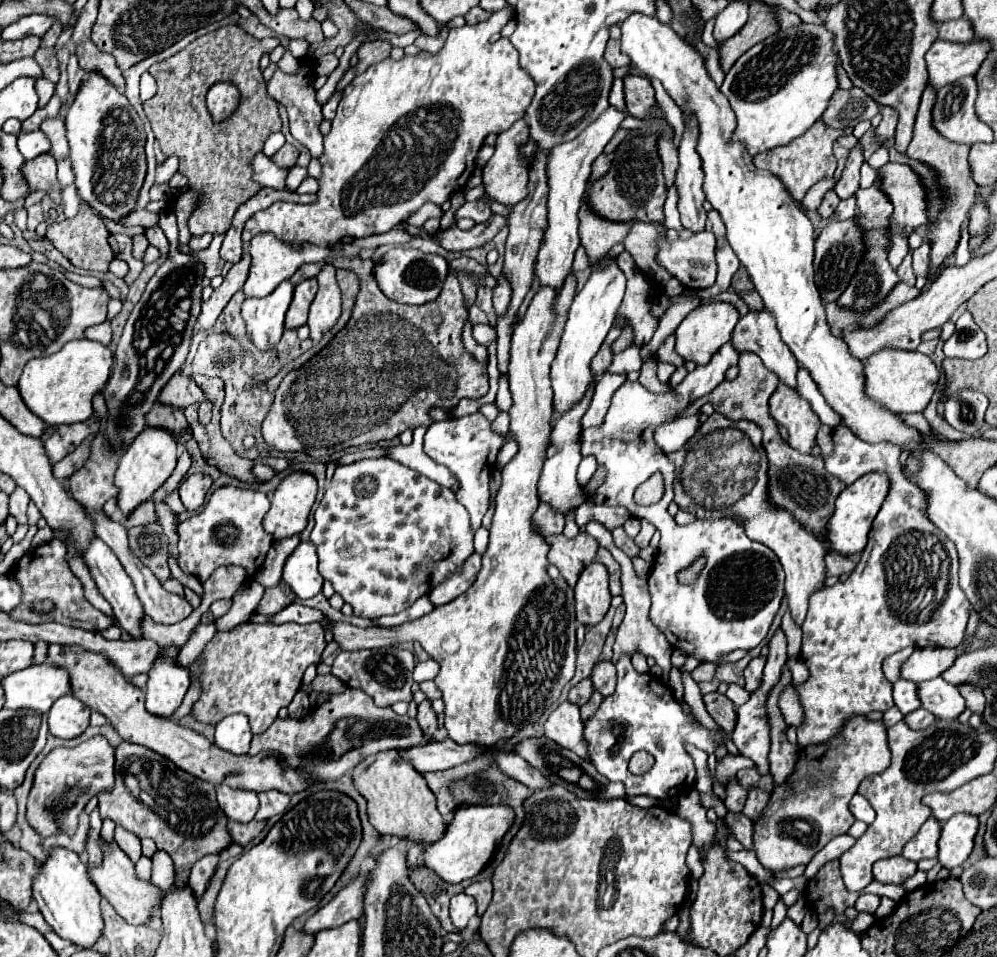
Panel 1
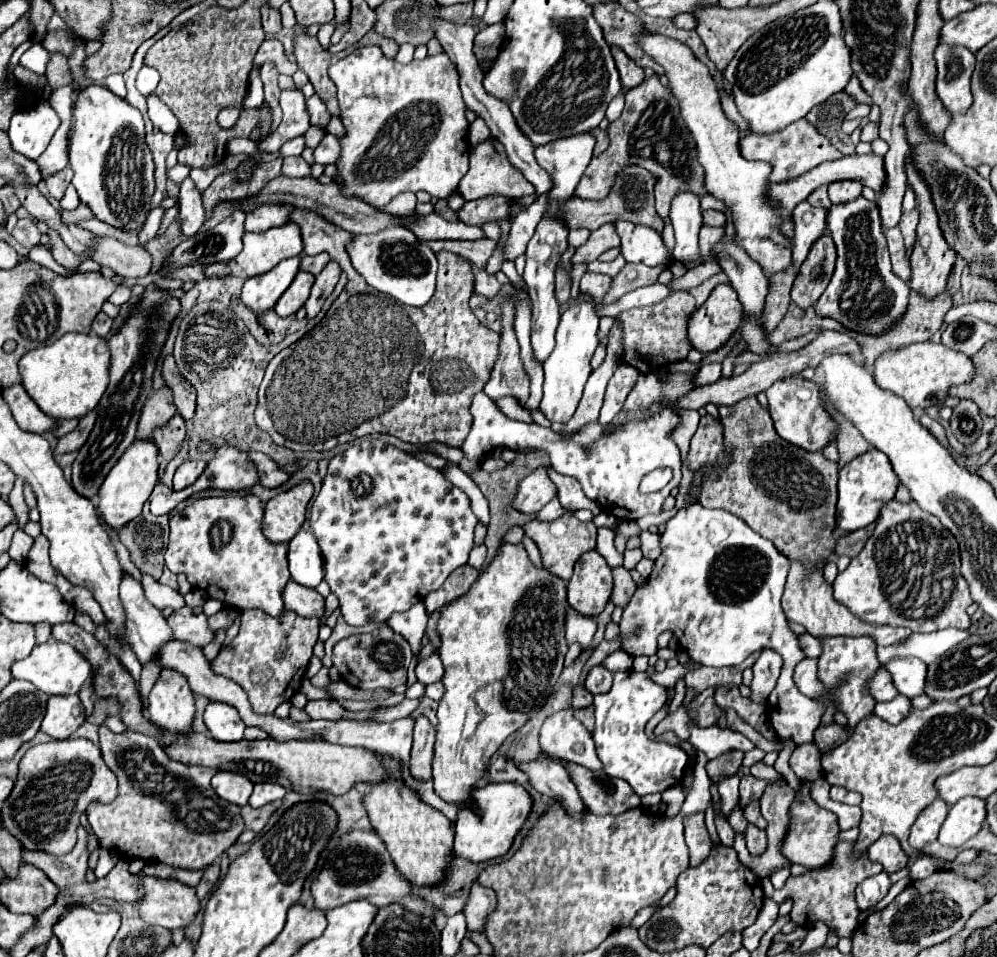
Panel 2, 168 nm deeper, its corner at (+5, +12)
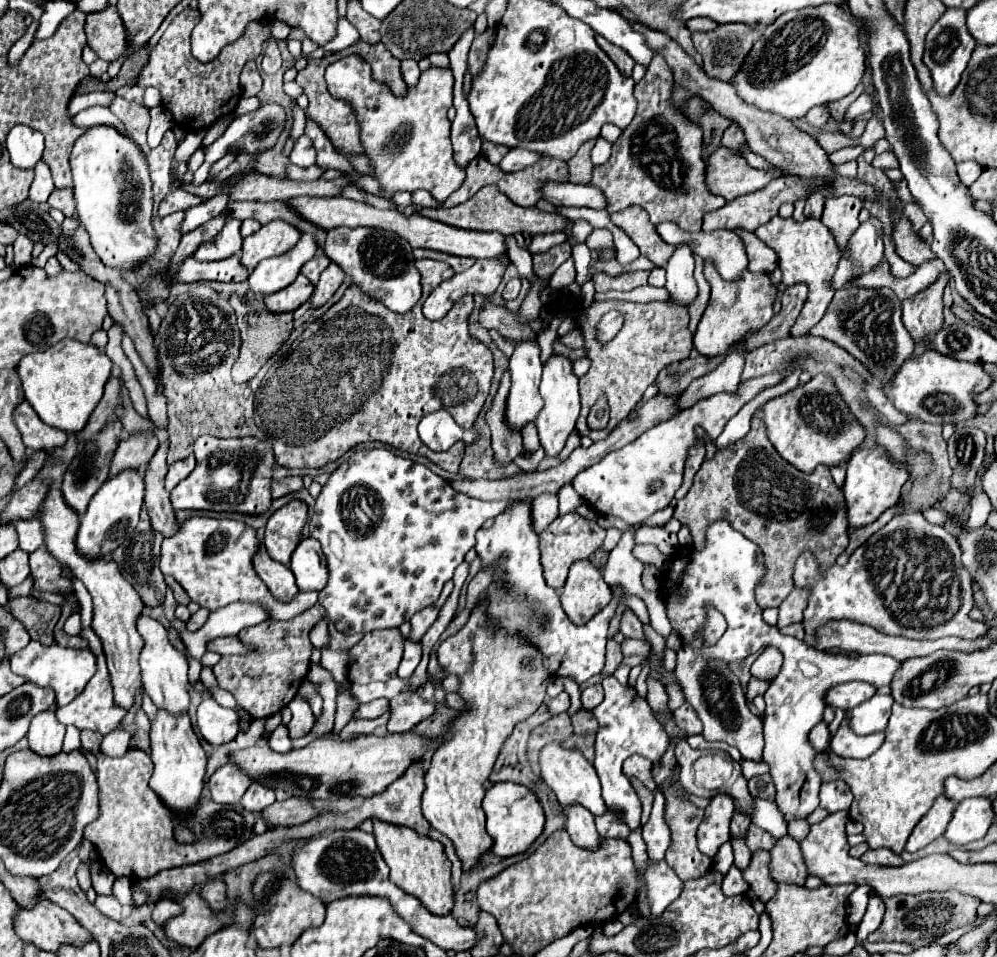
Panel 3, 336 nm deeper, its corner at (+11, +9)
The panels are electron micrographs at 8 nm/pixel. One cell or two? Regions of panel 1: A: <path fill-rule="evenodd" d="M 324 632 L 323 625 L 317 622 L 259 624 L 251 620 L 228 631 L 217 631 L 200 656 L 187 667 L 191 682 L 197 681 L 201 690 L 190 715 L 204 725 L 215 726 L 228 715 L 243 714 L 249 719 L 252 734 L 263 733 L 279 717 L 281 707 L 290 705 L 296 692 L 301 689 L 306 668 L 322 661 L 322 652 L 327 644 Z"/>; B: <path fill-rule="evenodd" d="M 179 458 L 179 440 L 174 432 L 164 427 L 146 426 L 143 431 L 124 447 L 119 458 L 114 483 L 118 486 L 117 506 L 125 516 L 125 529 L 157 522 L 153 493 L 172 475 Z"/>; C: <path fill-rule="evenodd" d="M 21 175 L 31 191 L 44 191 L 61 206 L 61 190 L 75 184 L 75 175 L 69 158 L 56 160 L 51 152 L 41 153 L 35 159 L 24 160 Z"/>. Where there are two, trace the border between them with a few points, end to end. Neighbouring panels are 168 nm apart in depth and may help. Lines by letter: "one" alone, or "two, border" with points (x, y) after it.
A: one
B: two, border (151, 499), (143, 500), (125, 516)
C: two, border (57, 160), (56, 179), (61, 189)

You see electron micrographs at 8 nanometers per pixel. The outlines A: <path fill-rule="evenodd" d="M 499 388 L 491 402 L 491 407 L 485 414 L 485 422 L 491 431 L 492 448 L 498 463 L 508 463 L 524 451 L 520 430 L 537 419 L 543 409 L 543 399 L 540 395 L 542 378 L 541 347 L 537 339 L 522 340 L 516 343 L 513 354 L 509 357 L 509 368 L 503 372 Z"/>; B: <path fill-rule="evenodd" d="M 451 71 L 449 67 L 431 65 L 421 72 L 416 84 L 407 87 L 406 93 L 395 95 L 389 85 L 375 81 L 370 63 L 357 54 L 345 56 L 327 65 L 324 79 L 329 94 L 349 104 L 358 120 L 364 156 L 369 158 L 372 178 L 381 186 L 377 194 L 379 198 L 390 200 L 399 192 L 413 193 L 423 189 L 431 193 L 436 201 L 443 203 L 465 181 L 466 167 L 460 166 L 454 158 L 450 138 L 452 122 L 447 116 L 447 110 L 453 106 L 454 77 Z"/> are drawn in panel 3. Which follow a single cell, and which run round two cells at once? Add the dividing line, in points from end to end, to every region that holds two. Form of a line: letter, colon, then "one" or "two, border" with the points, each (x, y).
A: two, border (509, 368), (511, 384), (506, 397), (504, 416), (506, 421), (519, 431)
B: one

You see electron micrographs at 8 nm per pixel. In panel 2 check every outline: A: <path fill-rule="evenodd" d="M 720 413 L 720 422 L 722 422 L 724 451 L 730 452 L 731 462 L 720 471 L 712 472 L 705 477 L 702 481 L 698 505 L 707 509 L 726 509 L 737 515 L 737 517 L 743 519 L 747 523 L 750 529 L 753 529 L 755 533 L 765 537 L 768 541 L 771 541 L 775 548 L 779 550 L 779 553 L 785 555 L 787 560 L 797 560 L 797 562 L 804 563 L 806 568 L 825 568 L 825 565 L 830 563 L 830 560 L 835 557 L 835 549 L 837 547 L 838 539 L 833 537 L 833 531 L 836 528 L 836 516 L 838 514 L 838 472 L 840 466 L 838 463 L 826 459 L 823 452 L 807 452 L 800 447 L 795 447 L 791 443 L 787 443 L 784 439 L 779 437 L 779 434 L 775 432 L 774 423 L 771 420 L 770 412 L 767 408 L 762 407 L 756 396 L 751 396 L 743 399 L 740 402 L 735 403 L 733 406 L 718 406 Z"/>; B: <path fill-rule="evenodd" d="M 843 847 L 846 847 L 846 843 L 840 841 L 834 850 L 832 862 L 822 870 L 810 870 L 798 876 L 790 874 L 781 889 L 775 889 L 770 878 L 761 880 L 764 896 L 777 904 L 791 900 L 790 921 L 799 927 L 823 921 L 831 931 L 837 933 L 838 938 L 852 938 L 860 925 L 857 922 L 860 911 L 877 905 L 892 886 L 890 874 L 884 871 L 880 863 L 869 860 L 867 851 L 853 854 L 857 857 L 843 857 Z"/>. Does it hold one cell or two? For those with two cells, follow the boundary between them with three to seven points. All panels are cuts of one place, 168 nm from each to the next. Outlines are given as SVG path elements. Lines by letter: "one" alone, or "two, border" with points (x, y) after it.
A: one
B: two, border (883, 870), (867, 877), (854, 890), (855, 901), (860, 910)

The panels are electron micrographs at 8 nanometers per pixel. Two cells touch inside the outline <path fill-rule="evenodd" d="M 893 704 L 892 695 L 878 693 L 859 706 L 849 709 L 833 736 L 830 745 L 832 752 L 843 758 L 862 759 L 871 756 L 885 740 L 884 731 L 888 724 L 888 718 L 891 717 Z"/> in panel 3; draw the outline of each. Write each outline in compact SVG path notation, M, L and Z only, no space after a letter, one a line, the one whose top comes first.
M875 694L859 706L847 711L849 725L859 735L884 732L891 717L894 699L892 695Z
M845 715L833 736L830 749L843 758L862 759L871 756L882 746L884 740L884 732L868 735L857 734L849 725L848 715Z

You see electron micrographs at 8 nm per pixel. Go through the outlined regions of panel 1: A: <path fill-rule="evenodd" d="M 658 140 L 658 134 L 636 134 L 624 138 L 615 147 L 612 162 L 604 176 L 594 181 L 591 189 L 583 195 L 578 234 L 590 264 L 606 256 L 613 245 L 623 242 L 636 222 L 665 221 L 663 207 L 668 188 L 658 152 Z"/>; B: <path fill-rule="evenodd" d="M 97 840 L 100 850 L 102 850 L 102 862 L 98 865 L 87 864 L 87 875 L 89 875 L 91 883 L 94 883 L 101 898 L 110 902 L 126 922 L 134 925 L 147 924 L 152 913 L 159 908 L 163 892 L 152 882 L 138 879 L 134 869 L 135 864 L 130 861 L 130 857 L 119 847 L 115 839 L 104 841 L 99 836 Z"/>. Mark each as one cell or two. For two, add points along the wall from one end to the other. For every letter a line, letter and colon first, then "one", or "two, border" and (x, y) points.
A: two, border (586, 192), (588, 203), (603, 217), (616, 221), (634, 218), (637, 221)
B: one

